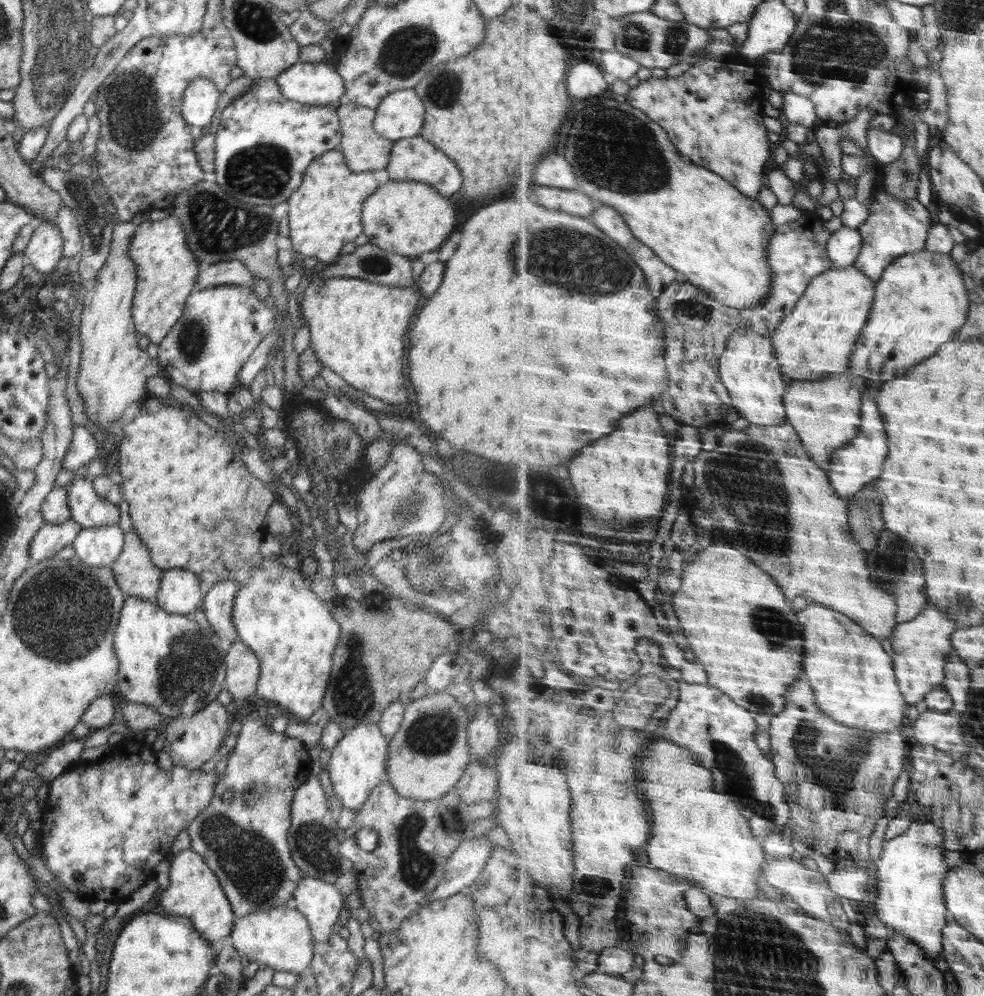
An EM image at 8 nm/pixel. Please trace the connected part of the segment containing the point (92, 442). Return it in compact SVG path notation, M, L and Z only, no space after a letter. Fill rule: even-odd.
M73 425L73 437L61 462L62 469L74 472L102 454L101 444L96 441L93 433L88 425Z

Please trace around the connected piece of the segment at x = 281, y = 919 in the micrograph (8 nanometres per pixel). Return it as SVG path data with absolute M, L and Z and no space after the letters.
M293 905L270 910L257 910L243 917L237 917L229 934L232 946L247 956L250 961L261 966L269 966L275 971L302 974L310 971L313 959L313 936L306 917Z

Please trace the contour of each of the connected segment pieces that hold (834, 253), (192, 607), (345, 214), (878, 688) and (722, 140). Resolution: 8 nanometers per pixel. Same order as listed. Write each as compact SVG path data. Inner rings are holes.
M844 225L834 232L828 245L830 257L838 268L850 268L855 266L862 252L864 237L859 228L850 228Z
M166 569L155 603L170 614L191 617L202 604L202 581L183 569Z
M328 150L310 162L305 170L302 186L287 200L289 238L292 248L301 256L316 258L326 264L341 255L346 242L354 241L363 232L362 208L364 201L379 189L374 171L356 173L347 167L345 156L338 150Z
M819 602L809 603L798 613L806 638L806 676L816 686L823 711L838 722L868 732L892 732L907 723L909 703L898 686L896 660L886 652L881 640L850 616Z
M707 59L694 64L688 72L680 77L668 77L656 73L651 79L642 81L627 95L627 102L636 109L642 110L650 118L655 119L667 131L678 150L687 154L695 163L708 167L735 183L744 194L758 199L760 193L768 186L768 171L766 164L770 162L775 147L768 138L768 126L764 124L764 102L767 95L762 86L768 83L761 75L754 62L734 62Z

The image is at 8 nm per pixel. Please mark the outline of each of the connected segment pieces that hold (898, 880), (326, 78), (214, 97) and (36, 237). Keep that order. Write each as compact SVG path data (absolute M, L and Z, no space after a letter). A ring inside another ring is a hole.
M913 822L908 832L899 838L886 840L880 858L873 864L877 871L877 899L875 910L877 918L883 920L892 931L899 932L915 940L935 961L943 956L944 929L950 924L948 920L948 903L945 896L945 884L951 872L948 862L944 861L947 850L946 830L932 822Z
M298 60L274 80L280 87L280 93L295 102L324 106L345 100L344 81L331 64Z
M194 78L184 90L182 98L182 115L184 120L199 132L206 130L217 109L221 93L206 78Z
M46 221L32 233L24 255L38 272L52 272L63 257L63 238L59 228Z

